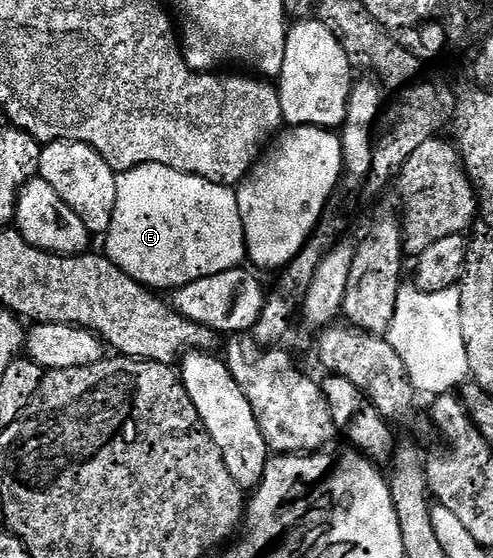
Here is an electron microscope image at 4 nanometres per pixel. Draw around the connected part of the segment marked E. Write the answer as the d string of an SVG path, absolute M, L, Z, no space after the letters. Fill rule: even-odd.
M142 164L118 173L115 181L117 202L113 206L111 225L105 233L105 255L138 284L152 290L174 290L189 282L197 282L202 276L238 268L247 260L247 243L234 187L214 184L190 172L178 172L157 164Z

